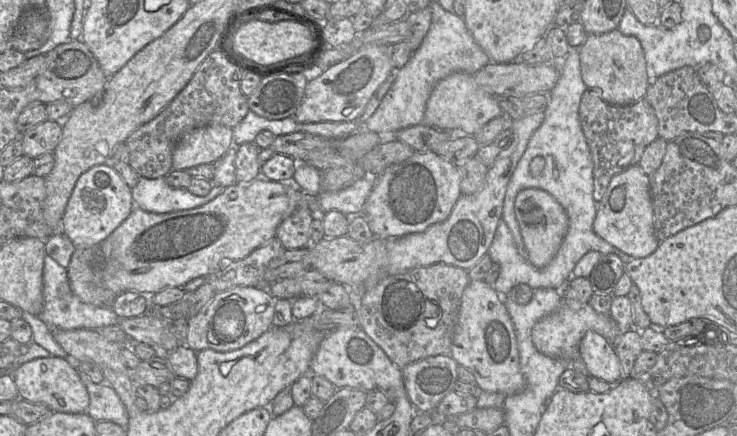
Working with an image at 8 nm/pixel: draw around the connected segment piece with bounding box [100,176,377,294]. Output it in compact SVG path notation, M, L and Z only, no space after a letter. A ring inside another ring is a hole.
M365 176L342 190L321 192L317 196L310 196L291 182L271 181L258 177L250 183L235 183L225 188L224 192L216 198L197 208L157 214L135 206L127 219L100 244L103 254L101 282L116 294L129 291L155 293L168 287L183 288L194 278L213 274L230 262L244 259L276 237L276 231L281 222L301 204L308 204L309 208L318 215L339 211L349 217L350 223L352 217L362 214L364 203L374 187L376 178ZM231 193L236 193L238 197L231 200Z

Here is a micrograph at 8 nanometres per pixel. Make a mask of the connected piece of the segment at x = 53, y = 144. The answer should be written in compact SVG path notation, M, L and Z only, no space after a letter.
M46 120L20 135L24 155L36 159L44 154L53 153L60 142L62 131L62 122Z

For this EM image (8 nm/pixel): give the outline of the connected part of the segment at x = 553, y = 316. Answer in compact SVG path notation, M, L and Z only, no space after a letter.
M562 297L560 307L540 319L534 325L531 337L534 346L539 352L552 358L571 362L580 357L580 342L589 330L602 335L614 347L616 346L617 337L621 334L621 329L610 315L595 311L590 303L581 304L577 301L564 299Z

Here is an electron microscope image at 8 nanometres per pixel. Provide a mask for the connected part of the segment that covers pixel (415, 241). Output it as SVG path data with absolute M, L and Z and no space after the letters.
M537 112L516 120L509 120L508 125L516 137L516 147L512 152L500 155L489 167L482 188L473 195L461 196L450 216L443 222L435 224L420 233L390 239L387 241L386 255L382 264L368 278L357 286L359 299L388 276L403 274L417 267L444 263L466 271L473 268L488 253L499 221L502 219L504 198L509 180L528 145L534 131L544 120L544 112Z

